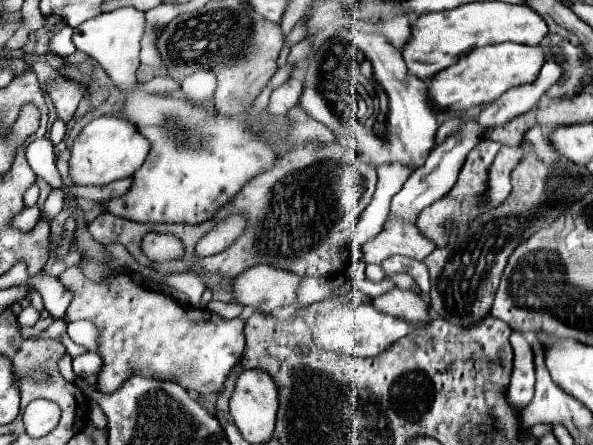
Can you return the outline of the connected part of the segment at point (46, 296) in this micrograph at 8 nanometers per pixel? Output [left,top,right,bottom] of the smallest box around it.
[30,273,72,319]

